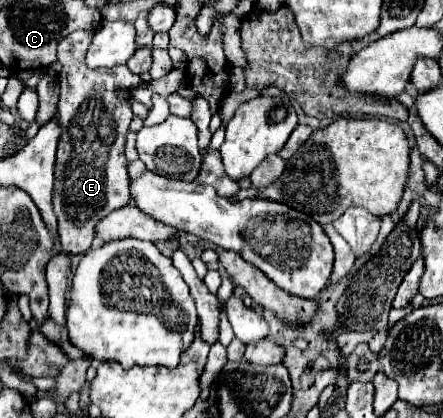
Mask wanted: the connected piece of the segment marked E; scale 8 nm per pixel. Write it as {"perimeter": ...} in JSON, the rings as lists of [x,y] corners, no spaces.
{"perimeter":[[[73,32],[59,42],[57,54],[57,60],[63,64],[59,74],[61,100],[57,116],[63,134],[57,148],[53,208],[59,222],[61,246],[69,254],[87,252],[93,242],[93,226],[103,216],[129,202],[125,136],[133,118],[130,91],[141,80],[126,65],[110,69],[87,68],[85,52],[91,38],[93,32]]]}

